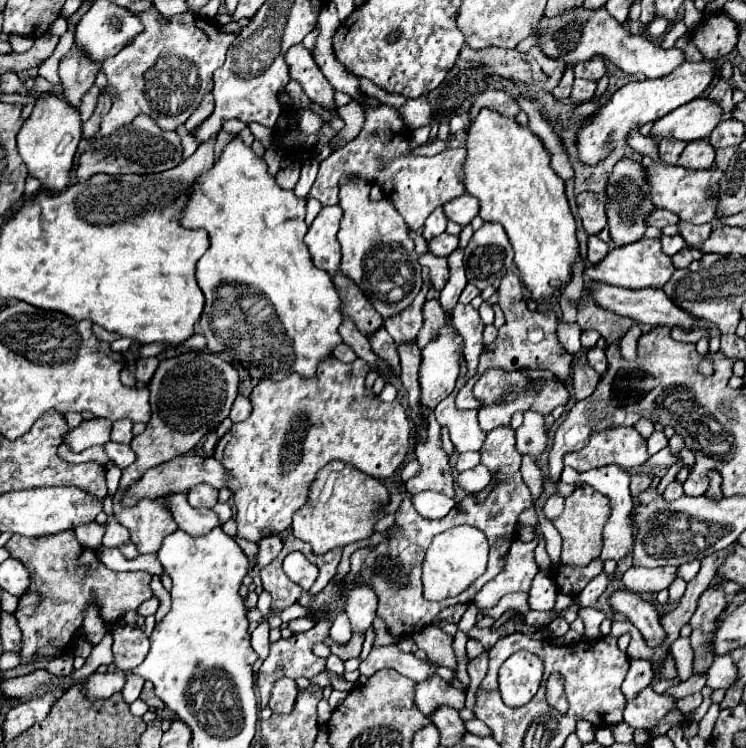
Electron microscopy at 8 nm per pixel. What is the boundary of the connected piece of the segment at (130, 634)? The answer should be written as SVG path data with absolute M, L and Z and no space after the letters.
M132 625L114 627L112 639L114 639L112 643L114 663L118 669L134 669L148 655L150 641L140 627L132 627Z

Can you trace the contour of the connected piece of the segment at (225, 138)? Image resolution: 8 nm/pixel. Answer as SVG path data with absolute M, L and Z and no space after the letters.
M220 131L220 133L218 133L218 137L216 137L216 143L214 148L215 161L221 155L224 147L226 147L226 145L228 145L228 143L230 143L232 139L234 139L234 135L232 135L232 133L226 133L226 131Z

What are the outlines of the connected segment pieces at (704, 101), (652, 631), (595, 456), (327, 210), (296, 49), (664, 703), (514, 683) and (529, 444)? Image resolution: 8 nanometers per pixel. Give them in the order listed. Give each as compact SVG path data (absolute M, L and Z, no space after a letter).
M698 97L698 101L690 101L688 105L682 105L680 109L674 109L674 113L668 113L668 117L662 117L654 123L652 135L658 143L660 139L682 139L682 141L696 141L706 139L708 133L720 123L724 111L716 101L710 97Z
M616 589L608 597L608 605L612 607L612 611L624 613L628 621L640 629L648 647L656 647L666 637L662 625L658 623L658 609L652 601L646 601L632 591Z
M618 427L618 429L606 429L602 433L592 433L590 443L584 449L564 455L564 465L570 465L578 473L584 473L584 471L590 471L602 465L610 465L610 463L616 463L624 469L634 469L642 465L646 459L648 459L646 439L642 439L642 435L634 427Z
M338 205L322 207L314 223L310 225L304 241L310 249L312 261L318 269L334 273L340 269L340 243L338 243L338 229L340 229L342 209Z
M302 43L288 49L288 55L284 55L284 59L290 67L290 77L302 85L304 93L314 103L320 103L322 107L328 109L336 109L332 85L328 85L328 79L322 75L312 53Z
M646 687L634 701L626 703L624 721L636 729L654 729L670 711L676 711L676 699L672 695L660 695L650 687Z
M526 649L516 651L500 667L498 687L502 701L512 707L526 705L538 691L542 683L544 664L534 653Z
M536 411L524 413L524 423L516 431L516 451L530 453L538 457L546 447L546 429L544 429L544 417Z

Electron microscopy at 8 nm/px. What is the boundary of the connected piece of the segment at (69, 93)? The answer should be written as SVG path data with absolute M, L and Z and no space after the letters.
M78 49L68 51L68 55L62 57L58 75L62 79L62 99L66 99L72 107L80 107L82 95L94 85L96 71L100 69L98 63L92 63L86 59Z

